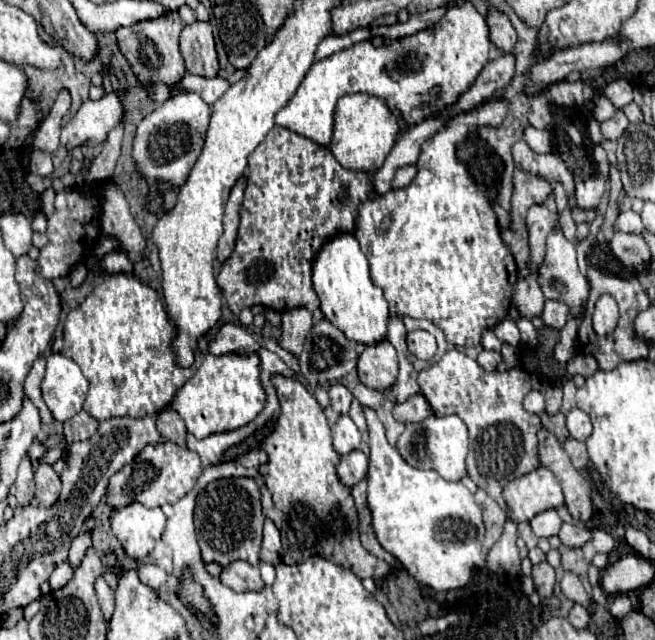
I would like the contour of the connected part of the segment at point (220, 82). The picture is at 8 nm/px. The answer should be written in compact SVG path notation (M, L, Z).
M186 74L176 86L174 86L174 92L176 90L190 90L190 92L196 92L202 96L202 100L206 104L214 104L226 90L230 88L230 82L226 78L202 78L202 76L194 76L194 74Z

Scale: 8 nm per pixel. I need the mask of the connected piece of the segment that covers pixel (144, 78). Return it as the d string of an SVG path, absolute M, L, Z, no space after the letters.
M170 12L168 16L158 18L158 20L146 20L146 22L132 24L130 28L122 26L116 30L118 48L130 62L134 76L140 84L168 84L168 86L172 86L172 84L176 84L176 80L180 80L180 76L186 74L184 58L178 48L180 30L182 30L182 24L180 24L180 18L176 12Z

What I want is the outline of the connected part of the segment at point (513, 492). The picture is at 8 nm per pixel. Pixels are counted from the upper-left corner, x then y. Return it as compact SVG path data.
M540 466L504 488L506 504L514 522L532 520L536 514L564 506L564 494L554 474Z

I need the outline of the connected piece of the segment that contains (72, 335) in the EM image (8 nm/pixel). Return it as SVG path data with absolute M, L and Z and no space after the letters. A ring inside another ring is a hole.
M122 272L98 284L64 320L64 354L80 366L90 382L84 410L96 420L108 420L114 416L144 418L168 408L172 396L202 362L202 354L198 354L190 370L176 366L170 348L174 334L154 288Z

